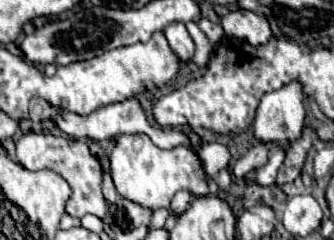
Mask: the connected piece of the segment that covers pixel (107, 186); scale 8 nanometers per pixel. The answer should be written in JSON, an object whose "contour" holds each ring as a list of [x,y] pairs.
{"contour":[[[104,167],[103,170],[103,182],[102,182],[102,192],[105,199],[114,204],[114,200],[118,198],[118,192],[116,192],[116,188],[114,188],[114,183],[111,177],[111,173],[107,171]]]}

